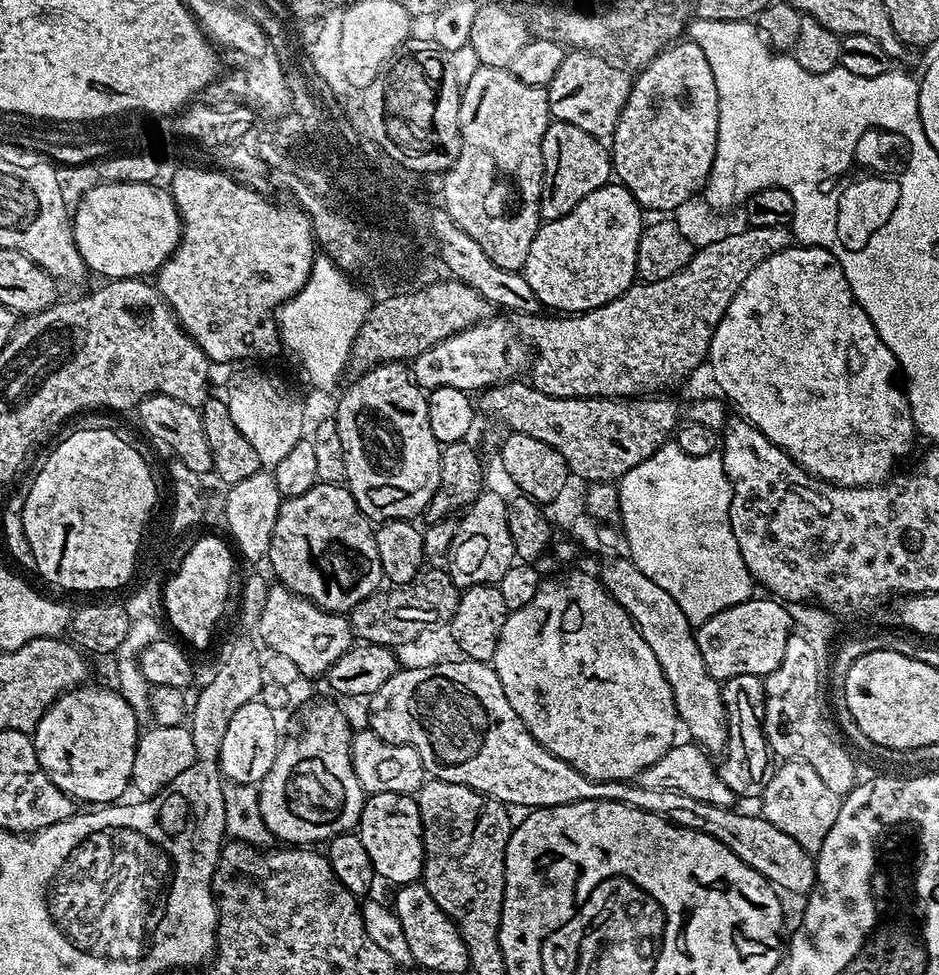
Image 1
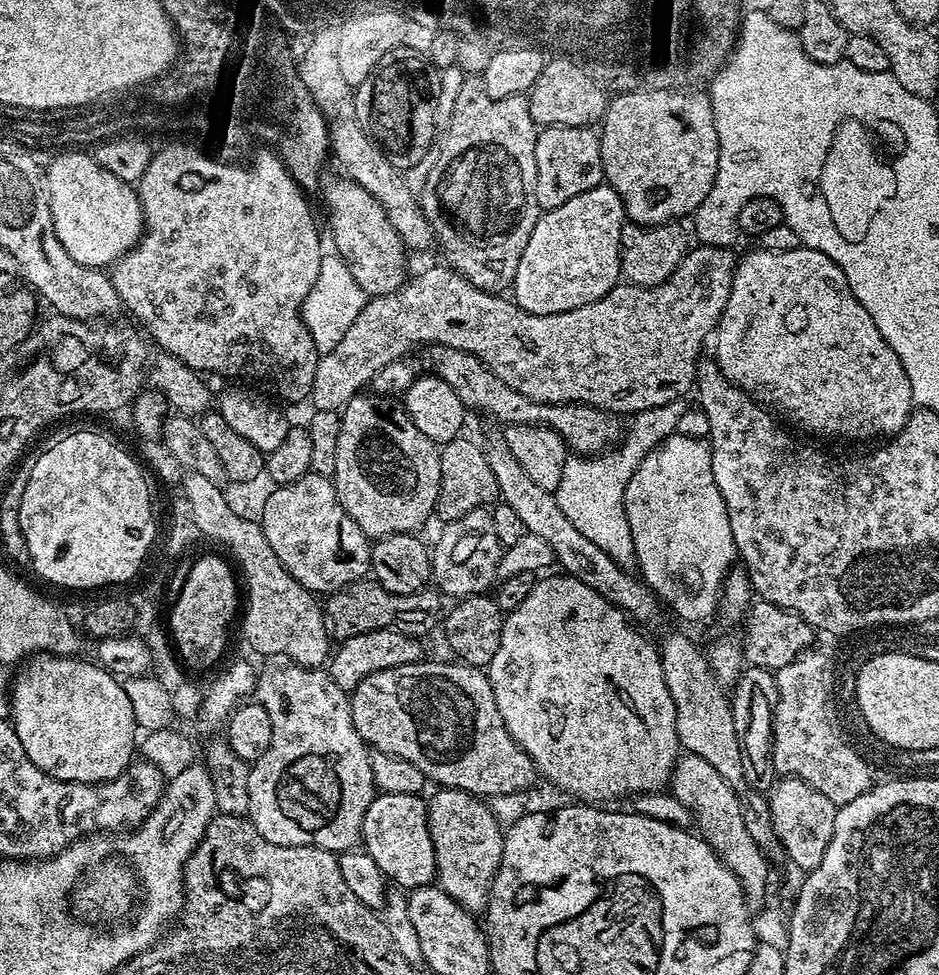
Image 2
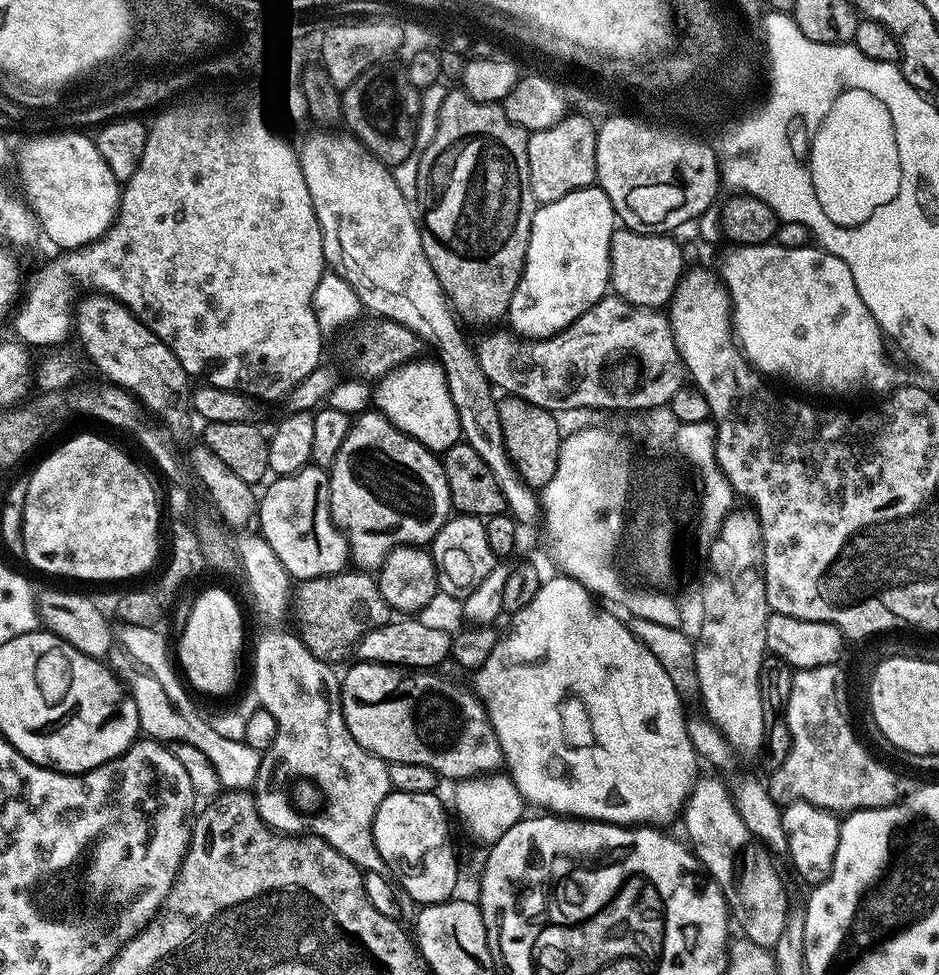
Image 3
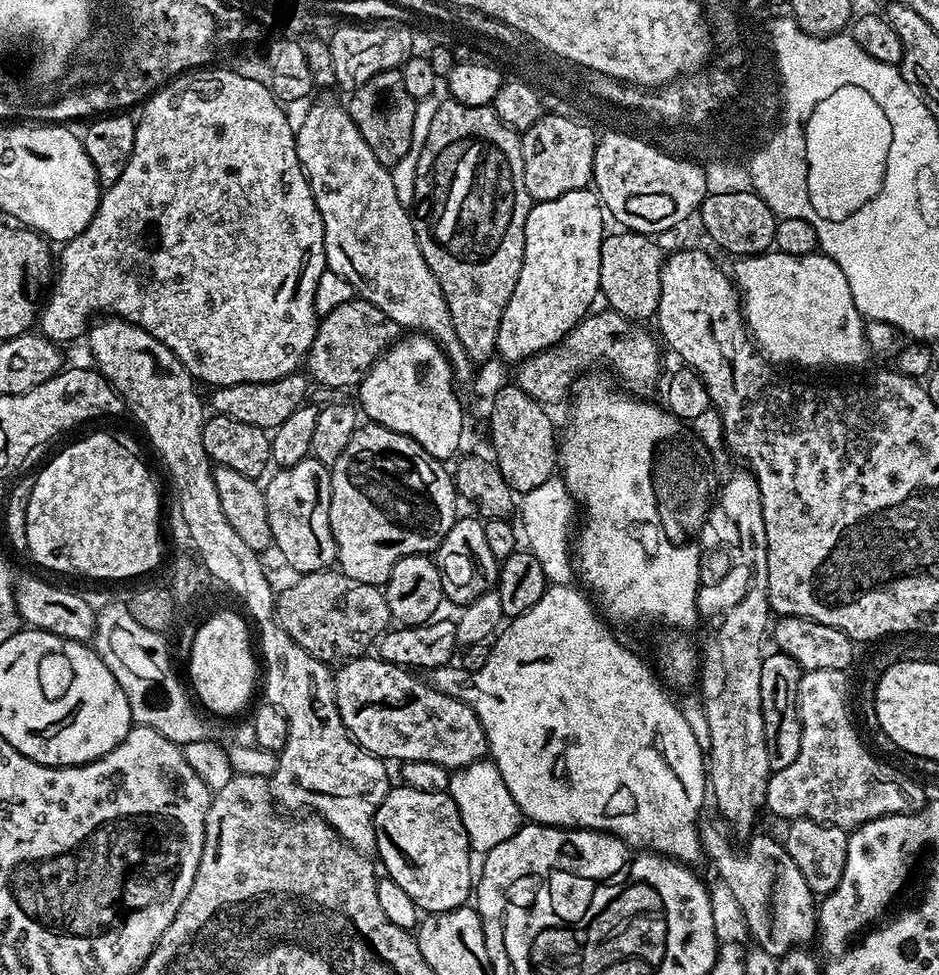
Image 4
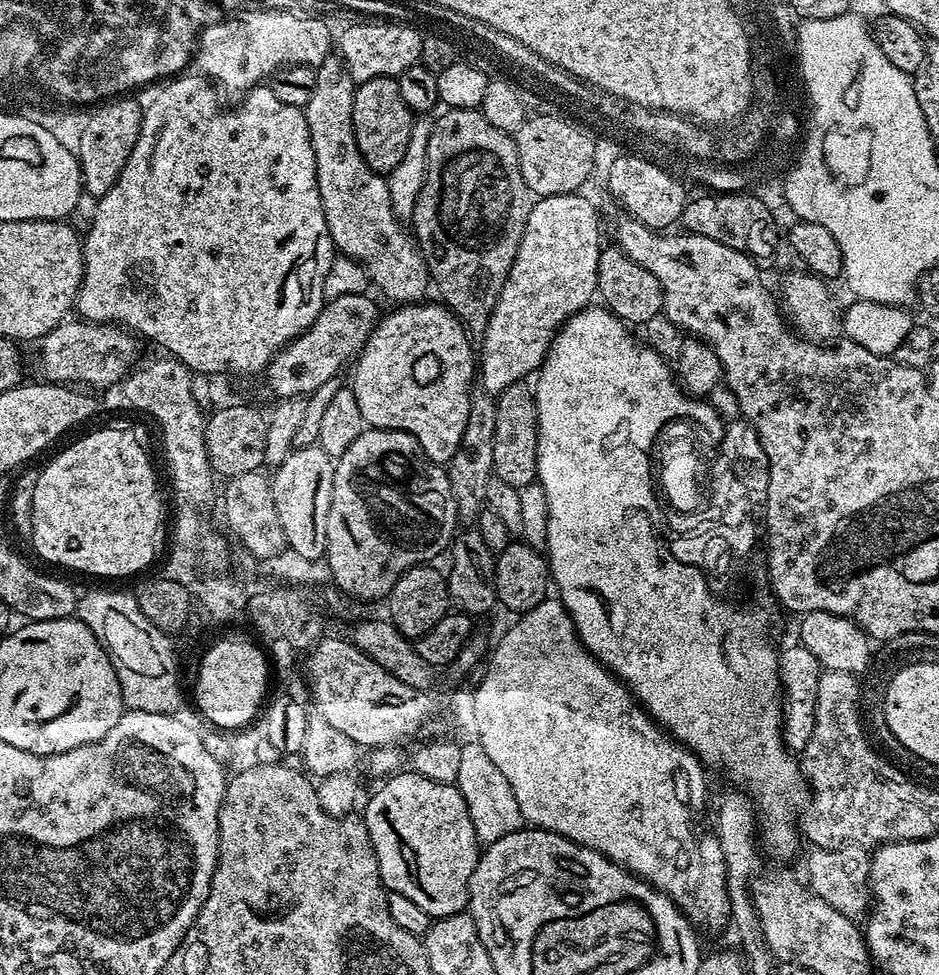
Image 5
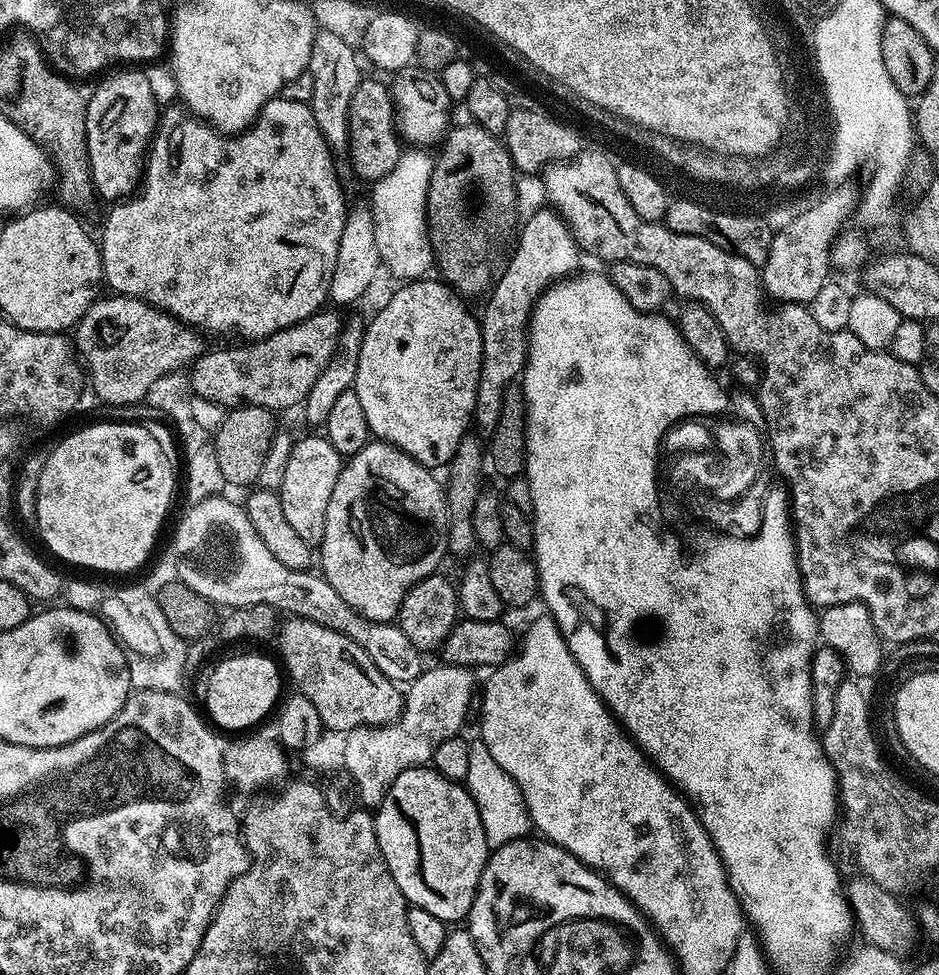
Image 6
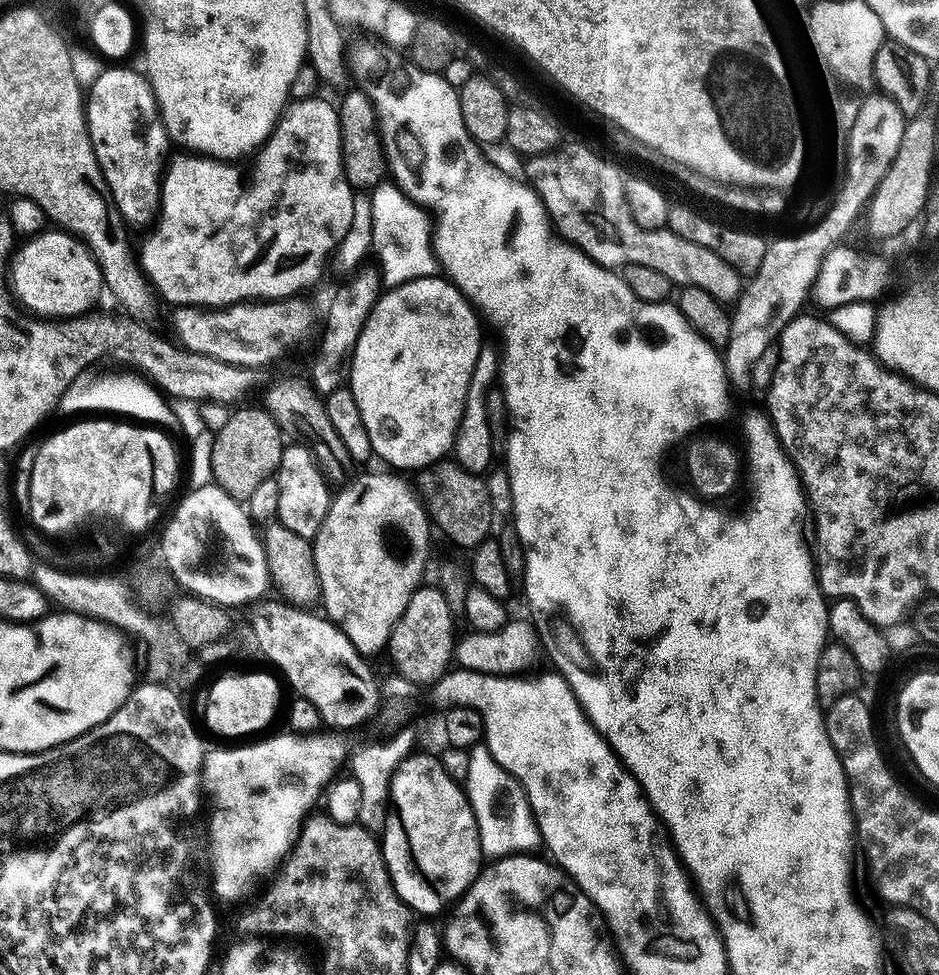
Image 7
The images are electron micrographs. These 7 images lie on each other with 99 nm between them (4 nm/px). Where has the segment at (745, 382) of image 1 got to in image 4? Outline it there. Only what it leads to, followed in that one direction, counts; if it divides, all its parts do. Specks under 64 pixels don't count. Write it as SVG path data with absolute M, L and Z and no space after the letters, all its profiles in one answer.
M779 250L762 252L758 256L741 256L731 261L730 275L740 293L744 310L744 322L759 351L773 365L801 364L804 368L856 368L870 359L865 332L866 320L858 306L854 306L854 294L850 294L850 282L842 274L842 266L819 251L804 256L786 254Z

